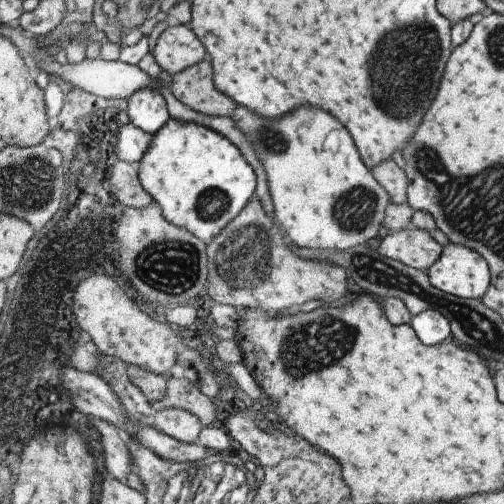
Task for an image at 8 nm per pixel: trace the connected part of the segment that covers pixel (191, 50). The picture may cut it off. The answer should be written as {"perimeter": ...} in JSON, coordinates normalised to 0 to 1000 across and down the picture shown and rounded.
{"perimeter":[[[375,48],[333,54],[315,71],[304,109],[315,131],[343,151],[417,115],[409,85]]]}

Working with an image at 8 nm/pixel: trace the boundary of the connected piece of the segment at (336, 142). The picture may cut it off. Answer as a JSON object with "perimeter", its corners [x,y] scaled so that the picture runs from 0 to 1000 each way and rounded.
{"perimeter":[[[472,210],[464,238],[500,278],[510,294],[528,337],[548,409],[546,433],[565,454],[573,476],[591,492],[623,492],[623,496],[690,496],[730,482],[756,460],[762,421],[776,403],[774,389],[736,343],[736,335],[718,321],[702,276],[690,258],[651,222],[635,214],[599,210],[599,218],[583,226],[567,226],[560,234],[520,234],[512,222],[496,222],[496,210]]]}

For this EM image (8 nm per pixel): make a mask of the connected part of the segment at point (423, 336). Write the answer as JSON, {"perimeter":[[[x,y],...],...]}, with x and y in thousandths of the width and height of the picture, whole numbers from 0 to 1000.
{"perimeter":[[[861,611],[819,625],[817,645],[829,671],[849,687],[881,679],[897,661],[889,633]]]}

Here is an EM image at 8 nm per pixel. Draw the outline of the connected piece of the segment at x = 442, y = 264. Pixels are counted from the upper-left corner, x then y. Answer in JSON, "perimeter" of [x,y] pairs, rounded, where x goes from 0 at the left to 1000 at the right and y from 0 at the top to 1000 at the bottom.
{"perimeter":[[[891,480],[873,512],[853,528],[857,567],[913,591],[954,593],[974,562],[974,540],[962,512],[944,496]]]}

